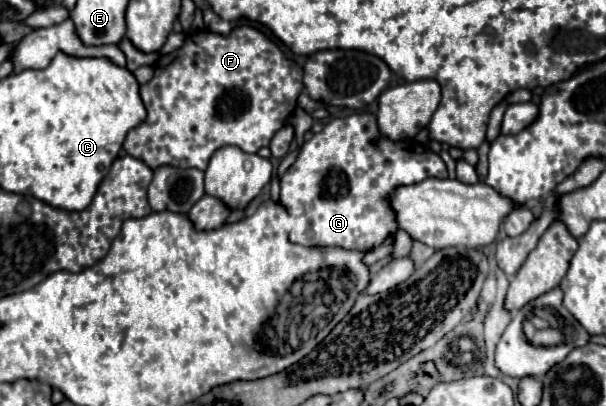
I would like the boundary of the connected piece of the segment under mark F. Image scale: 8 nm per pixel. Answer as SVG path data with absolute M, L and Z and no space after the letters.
M248 24L234 26L228 36L212 30L194 32L154 68L154 78L140 86L148 116L124 140L124 150L150 168L172 164L206 170L210 156L228 144L258 152L286 126L304 88L302 68Z

